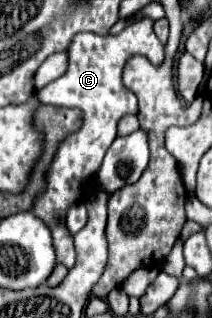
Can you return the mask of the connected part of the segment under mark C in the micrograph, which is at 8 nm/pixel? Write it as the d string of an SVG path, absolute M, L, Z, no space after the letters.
M139 18L133 20L121 34L117 36L97 36L97 34L77 34L73 36L69 48L69 66L67 72L41 88L37 92L39 100L43 104L53 104L61 108L79 108L85 116L85 124L81 126L81 132L75 132L61 144L57 150L57 156L49 168L49 184L45 186L45 192L35 200L33 214L39 216L53 232L53 242L57 248L57 262L65 264L67 268L73 268L75 264L75 246L73 246L73 236L67 230L67 226L61 220L55 220L55 214L65 218L67 210L77 204L85 202L89 192L95 192L95 172L101 166L101 160L109 148L109 144L117 136L117 122L125 114L137 114L137 96L125 88L123 84L123 68L127 60L135 54L146 56L149 61L158 66L163 64L165 54L163 54L163 44L153 32L153 20L149 18Z

